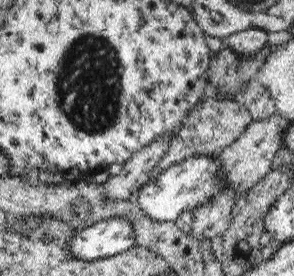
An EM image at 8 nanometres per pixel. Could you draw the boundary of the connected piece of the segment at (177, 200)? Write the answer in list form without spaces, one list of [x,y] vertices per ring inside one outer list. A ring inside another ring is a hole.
[[[217,156],[190,157],[181,163],[163,170],[154,180],[148,181],[138,191],[138,205],[148,218],[158,222],[175,221],[180,212],[193,210],[200,204],[206,204],[208,198],[216,192],[218,186]]]

